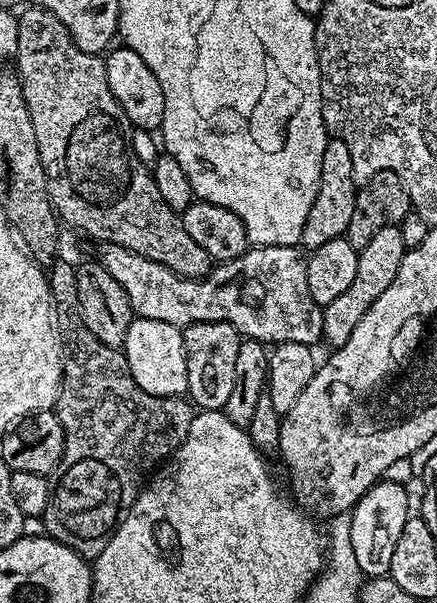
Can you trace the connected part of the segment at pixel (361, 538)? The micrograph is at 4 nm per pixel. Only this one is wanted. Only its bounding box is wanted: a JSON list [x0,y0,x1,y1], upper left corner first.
[351,479,411,578]

